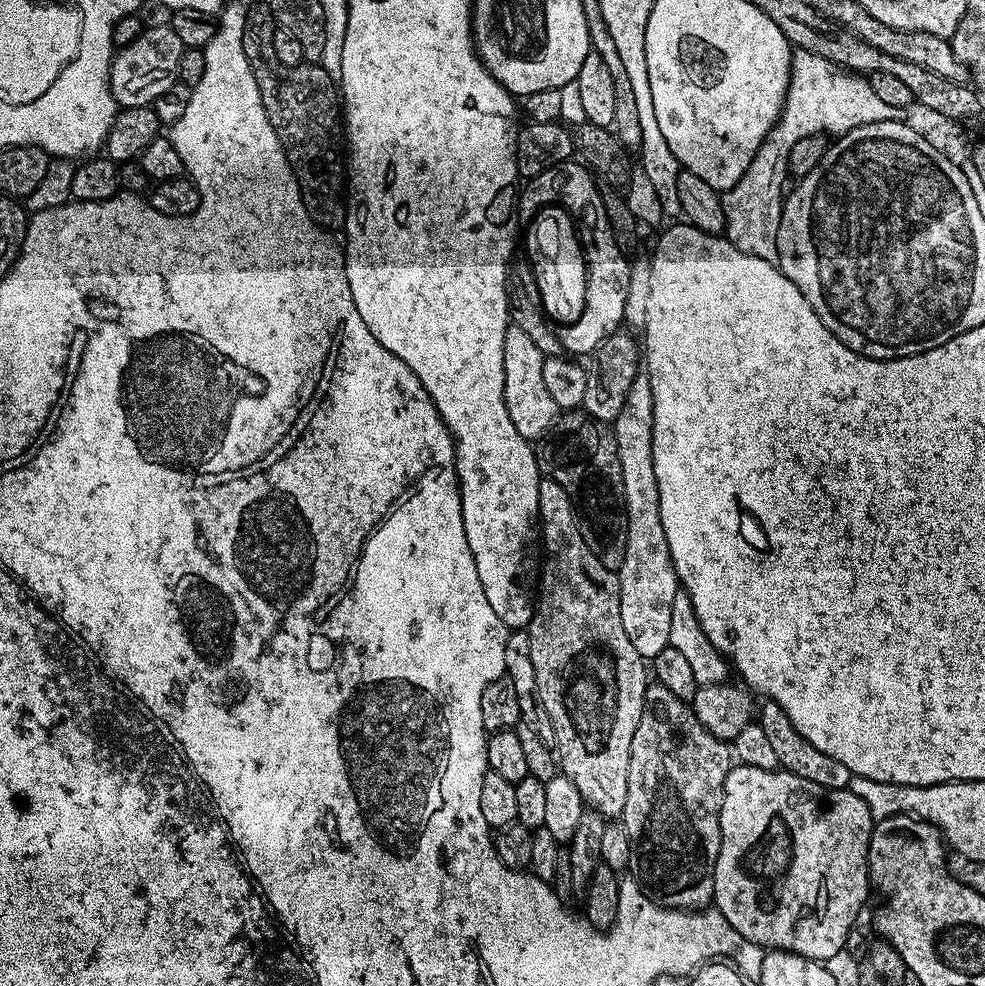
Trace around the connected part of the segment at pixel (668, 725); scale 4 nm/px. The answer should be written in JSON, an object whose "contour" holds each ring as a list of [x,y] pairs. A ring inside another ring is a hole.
{"contour":[[[655,682],[649,683],[644,695],[642,718],[638,722],[638,730],[634,730],[634,742],[630,742],[630,778],[626,782],[626,806],[624,807],[622,823],[626,834],[630,838],[630,846],[632,847],[630,868],[631,871],[636,871],[633,872],[634,879],[640,883],[640,887],[656,904],[660,904],[664,908],[703,910],[713,903],[714,870],[716,869],[718,850],[720,849],[722,798],[724,797],[724,787],[726,786],[728,772],[733,767],[734,753],[731,747],[725,741],[714,738],[714,734],[710,734],[710,730],[706,730],[706,726],[702,726],[702,722],[698,722],[698,718],[692,712],[691,703],[682,698],[677,698],[675,694],[670,694],[670,690],[666,690],[666,686]]]}

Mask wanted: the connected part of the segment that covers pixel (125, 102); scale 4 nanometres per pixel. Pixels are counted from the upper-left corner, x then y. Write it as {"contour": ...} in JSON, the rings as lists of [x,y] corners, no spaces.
{"contour":[[[171,26],[144,28],[140,36],[121,47],[112,57],[108,81],[117,105],[120,108],[146,108],[155,102],[158,94],[170,90],[170,86],[177,83],[184,50],[182,38],[174,34]]]}

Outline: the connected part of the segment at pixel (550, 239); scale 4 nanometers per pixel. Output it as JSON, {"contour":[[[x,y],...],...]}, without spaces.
{"contour":[[[559,206],[545,207],[527,228],[528,256],[532,259],[532,272],[536,275],[538,303],[549,321],[569,326],[584,313],[584,295],[588,285],[588,269],[578,229],[572,217]]]}

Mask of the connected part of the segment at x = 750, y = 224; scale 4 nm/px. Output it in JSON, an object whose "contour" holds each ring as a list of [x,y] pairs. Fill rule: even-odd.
{"contour":[[[793,51],[792,77],[784,99],[784,109],[762,142],[758,154],[750,162],[746,174],[742,174],[734,187],[723,193],[726,238],[738,250],[754,254],[754,258],[762,258],[762,262],[779,265],[778,230],[786,199],[784,176],[789,175],[788,159],[793,146],[802,138],[839,138],[863,124],[904,120],[905,116],[905,109],[882,102],[871,89],[870,80],[863,75],[847,71],[821,56]]]}

